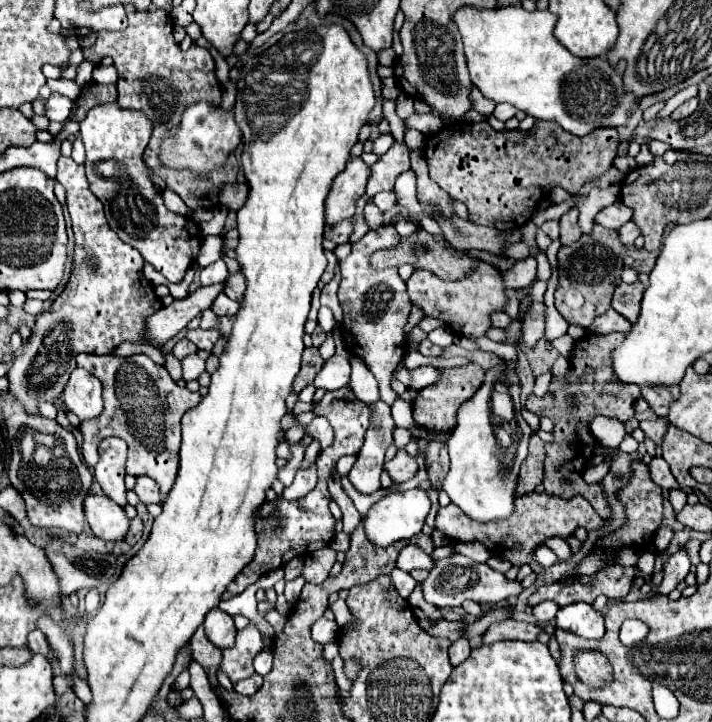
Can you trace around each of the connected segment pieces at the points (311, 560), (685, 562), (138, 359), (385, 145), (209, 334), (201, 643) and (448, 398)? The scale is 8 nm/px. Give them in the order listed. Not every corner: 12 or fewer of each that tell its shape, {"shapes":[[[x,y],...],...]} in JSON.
{"shapes":[[[331,547],[317,549],[305,557],[303,577],[323,583],[335,563]],[[679,549],[663,569],[661,593],[667,595],[685,579],[691,561]],[[79,355],[105,409],[81,423],[83,459],[121,437],[127,473],[165,497],[177,477],[181,417],[199,393],[147,355]],[[391,133],[373,141],[373,153],[385,153],[393,145]],[[192,329],[187,333],[198,349],[211,352],[219,339],[215,329]],[[201,633],[189,641],[193,659],[199,661],[215,685],[219,649]],[[479,365],[445,369],[419,391],[413,417],[445,431],[483,385]]]}

